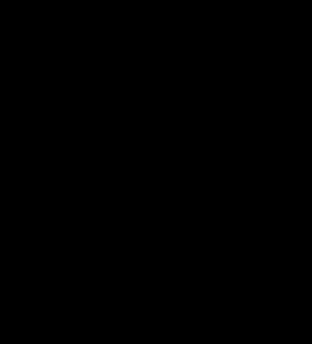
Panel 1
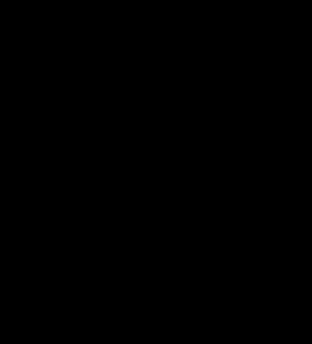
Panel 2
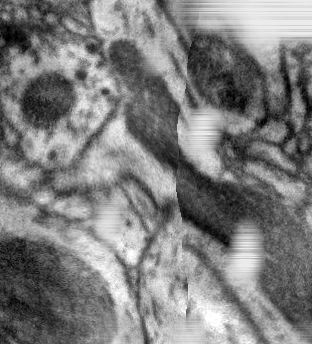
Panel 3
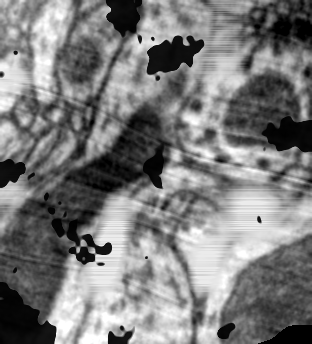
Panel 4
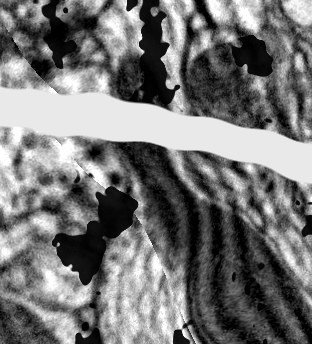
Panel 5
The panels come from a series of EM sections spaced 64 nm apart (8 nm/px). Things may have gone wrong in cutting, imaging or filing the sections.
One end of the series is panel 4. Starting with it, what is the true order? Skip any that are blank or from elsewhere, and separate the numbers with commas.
4, 3, 5

